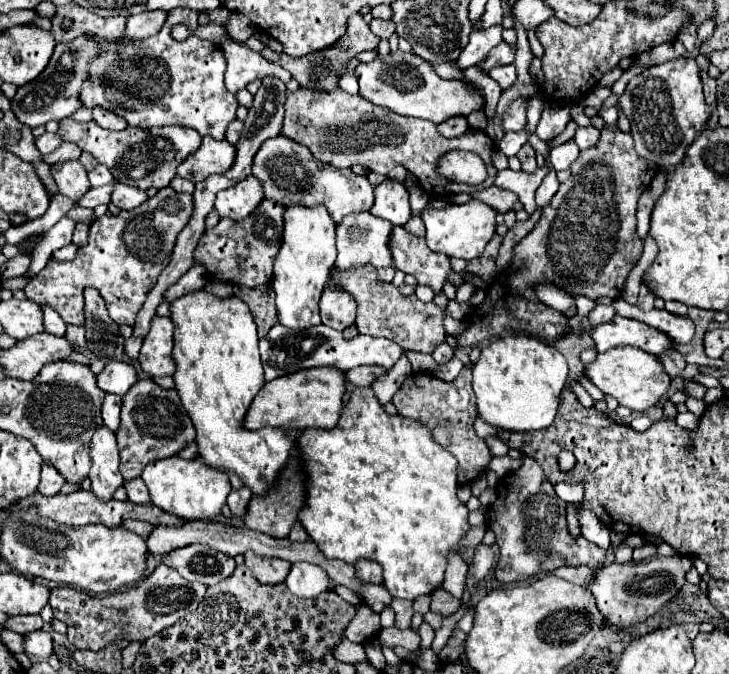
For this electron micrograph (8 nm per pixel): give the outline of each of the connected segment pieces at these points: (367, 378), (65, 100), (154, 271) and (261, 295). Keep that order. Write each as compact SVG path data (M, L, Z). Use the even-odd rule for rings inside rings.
M360 366L360 368L352 368L348 370L348 382L352 382L354 386L362 386L368 388L378 376L382 376L386 370L378 368L378 366Z
M82 34L72 42L58 44L42 74L32 82L20 86L16 96L12 98L12 110L18 120L30 128L36 128L44 126L50 120L64 120L72 112L76 112L82 106L80 88L88 80L88 62L92 62L92 58L98 58L102 52L104 50L98 46L98 38L88 38L88 34Z
M168 188L142 202L138 208L120 212L118 216L102 216L92 222L88 244L78 248L72 262L56 262L54 258L24 288L28 300L38 306L54 308L66 324L84 324L84 306L80 304L86 286L98 288L106 308L116 324L134 326L146 294L156 286L158 276L168 266L180 230L192 218L192 196Z
M236 286L234 294L250 306L254 320L258 324L258 336L264 338L268 334L268 330L278 322L272 290L268 286L258 286L258 288Z

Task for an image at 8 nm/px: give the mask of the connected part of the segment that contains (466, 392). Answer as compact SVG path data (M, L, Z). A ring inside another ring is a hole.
M464 368L460 376L452 382L444 382L436 378L434 374L428 372L416 372L410 374L400 390L392 398L396 410L404 418L412 418L432 430L434 440L450 450L456 460L458 460L458 482L460 484L470 484L476 476L484 474L488 470L488 464L492 460L490 450L482 438L478 438L474 430L474 420L476 420L476 396L472 390L472 370Z

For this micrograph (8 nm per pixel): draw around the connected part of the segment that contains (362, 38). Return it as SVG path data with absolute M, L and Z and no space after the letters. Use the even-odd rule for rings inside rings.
M354 14L348 20L348 28L346 28L344 36L334 46L328 46L328 50L318 50L316 54L306 54L304 58L292 58L292 56L288 56L284 52L278 54L278 52L270 50L268 46L264 46L262 56L266 60L270 60L270 62L274 62L274 64L278 64L282 68L286 68L298 80L298 84L304 86L304 88L308 88L308 90L334 90L334 88L338 88L338 80L340 80L342 72L346 70L348 62L352 58L356 58L360 52L364 52L364 50L374 50L378 46L378 42L380 42L380 38L376 38L370 32L370 28L362 20L362 16L360 14Z

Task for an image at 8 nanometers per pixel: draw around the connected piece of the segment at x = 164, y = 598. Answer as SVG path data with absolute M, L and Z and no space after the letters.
M158 566L144 582L128 588L126 592L116 592L110 596L90 596L82 590L70 586L60 586L50 590L50 606L54 618L68 626L68 640L80 650L102 650L112 640L124 638L124 646L132 640L144 642L146 638L158 634L160 630L176 624L184 614L194 614L198 604L204 600L206 586L202 582L188 582L180 578L170 566Z

